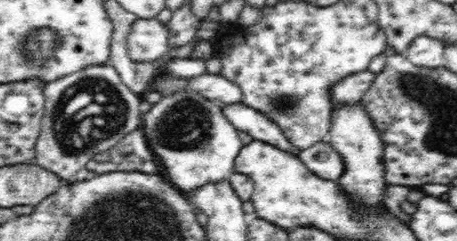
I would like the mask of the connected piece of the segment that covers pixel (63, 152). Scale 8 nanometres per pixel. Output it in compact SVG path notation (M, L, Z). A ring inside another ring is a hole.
M111 65L85 66L78 72L60 77L44 86L44 116L41 131L35 146L35 157L31 164L37 164L58 175L66 184L76 181L76 172L86 166L95 155L112 148L126 134L142 129L140 122L140 102L142 97L124 85L118 71Z

